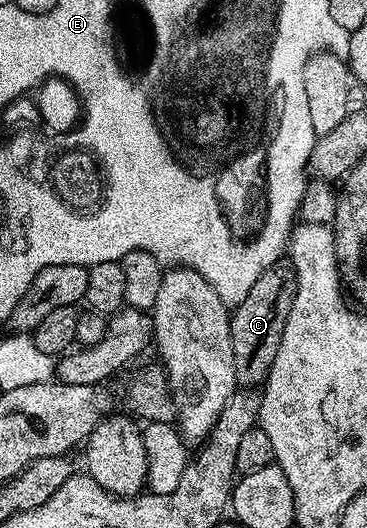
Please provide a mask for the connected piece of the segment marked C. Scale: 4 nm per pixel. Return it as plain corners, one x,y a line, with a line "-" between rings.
277,264
262,272
258,280
254,280
254,288
250,288
246,300
242,300
231,311
230,336
234,348
234,372
241,387
260,388
267,380
296,299
297,288
294,267
291,264

